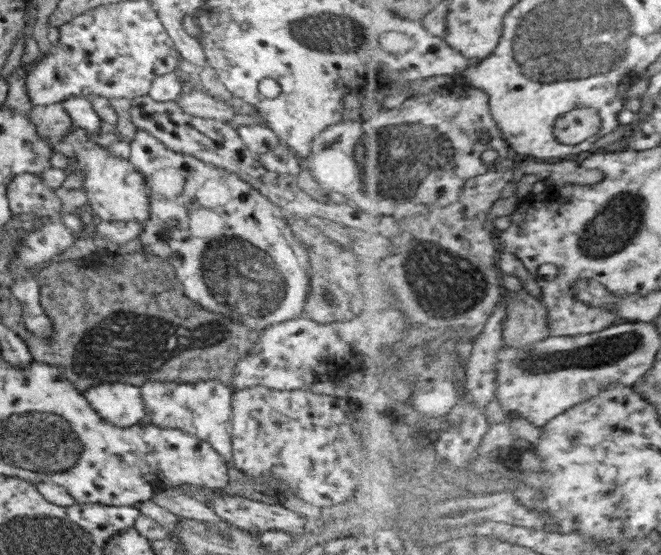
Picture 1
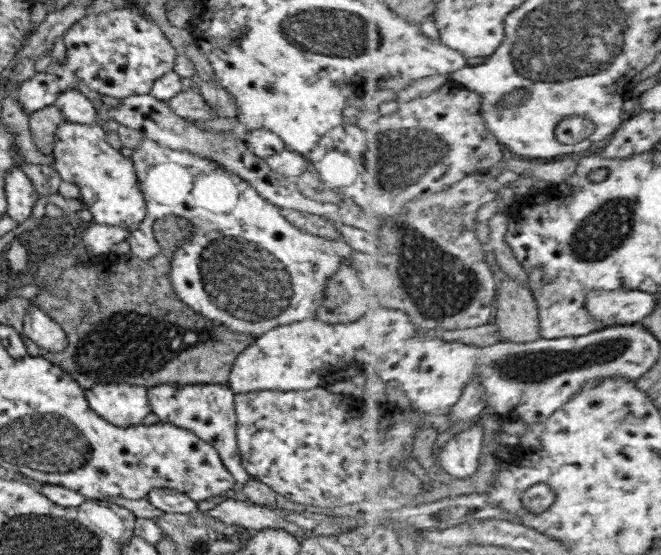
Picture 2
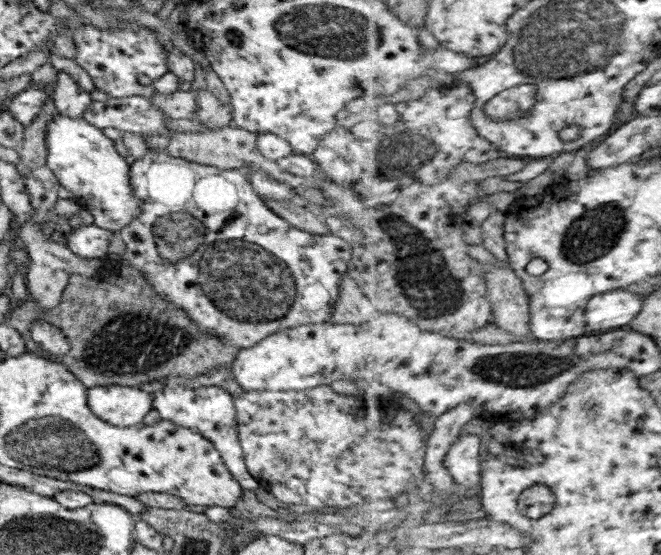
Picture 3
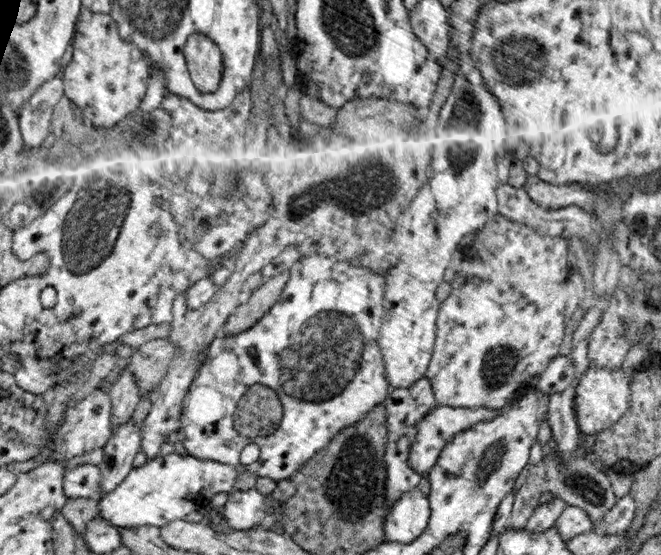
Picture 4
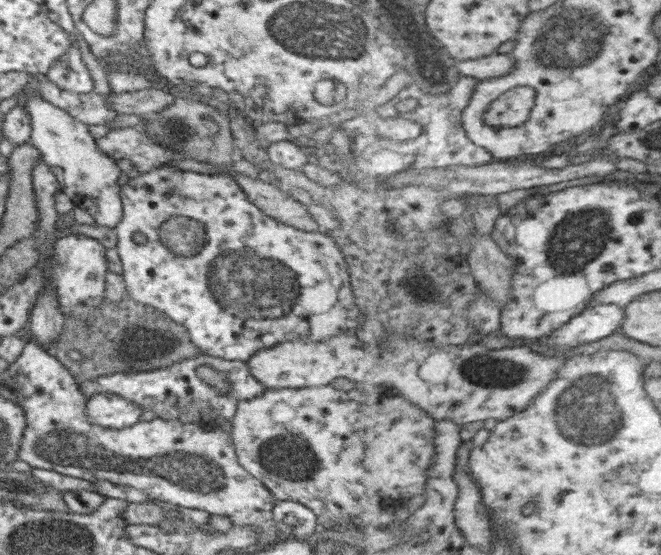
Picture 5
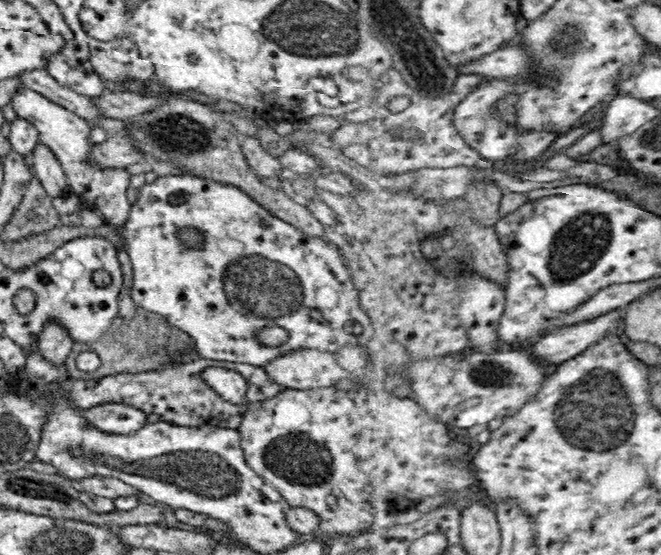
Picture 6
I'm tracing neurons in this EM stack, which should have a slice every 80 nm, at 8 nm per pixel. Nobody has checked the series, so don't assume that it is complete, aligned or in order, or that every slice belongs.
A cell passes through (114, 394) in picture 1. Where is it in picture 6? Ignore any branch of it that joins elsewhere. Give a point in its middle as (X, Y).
(115, 419)

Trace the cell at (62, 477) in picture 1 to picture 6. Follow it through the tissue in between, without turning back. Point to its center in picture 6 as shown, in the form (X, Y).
(202, 469)

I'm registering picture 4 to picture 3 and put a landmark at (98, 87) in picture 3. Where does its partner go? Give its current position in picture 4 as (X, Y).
(94, 456)

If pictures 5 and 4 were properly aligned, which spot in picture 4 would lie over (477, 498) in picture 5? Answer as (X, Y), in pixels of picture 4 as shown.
(585, 189)

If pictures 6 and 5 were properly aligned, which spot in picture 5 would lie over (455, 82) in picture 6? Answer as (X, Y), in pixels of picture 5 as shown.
(462, 84)

